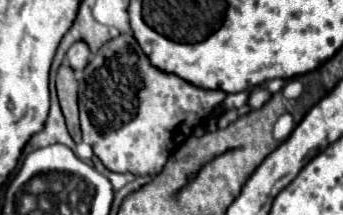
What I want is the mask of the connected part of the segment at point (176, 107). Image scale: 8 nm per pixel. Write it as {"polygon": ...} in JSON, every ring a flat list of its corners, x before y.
{"polygon":[[120,34,108,40,88,62,78,76,78,104,80,104,80,126,84,142,92,146,94,154,110,172,132,172,136,176,156,176,162,172,170,154,190,136,190,128,202,124,214,106,218,106,226,92,204,90,176,74,166,74,150,64,142,48,132,34]]}

